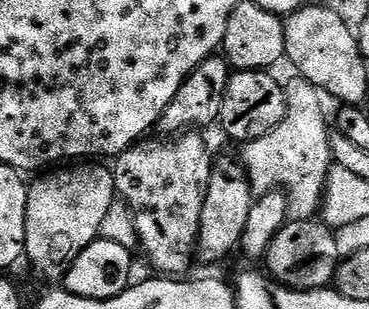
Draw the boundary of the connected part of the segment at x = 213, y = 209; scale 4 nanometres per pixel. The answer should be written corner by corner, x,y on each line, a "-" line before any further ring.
237,158
218,159
210,174
208,193
204,197
204,209
200,217
200,233
196,255
206,263
222,263
233,251
242,246
244,225
248,225
248,213
252,213
252,205
256,192
250,186
250,178
246,169

